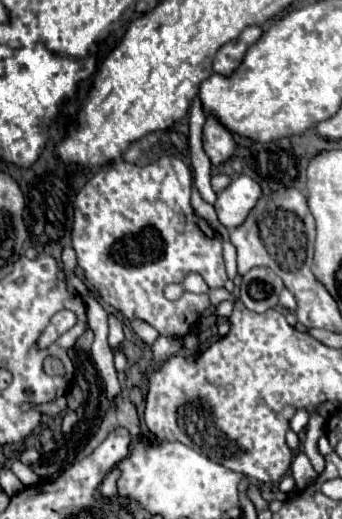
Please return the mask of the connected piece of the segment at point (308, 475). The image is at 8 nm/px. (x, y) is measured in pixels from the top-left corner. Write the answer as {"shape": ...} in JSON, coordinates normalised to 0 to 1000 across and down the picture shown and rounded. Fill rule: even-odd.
{"shape":[[[871,875],[871,879],[860,882],[848,906],[854,906],[854,921],[860,921],[860,929],[865,929],[865,936],[871,936],[877,944],[924,929],[924,917],[930,917],[930,913],[918,909],[918,902],[912,902],[912,894],[906,894],[906,886],[901,886],[895,875]]]}

